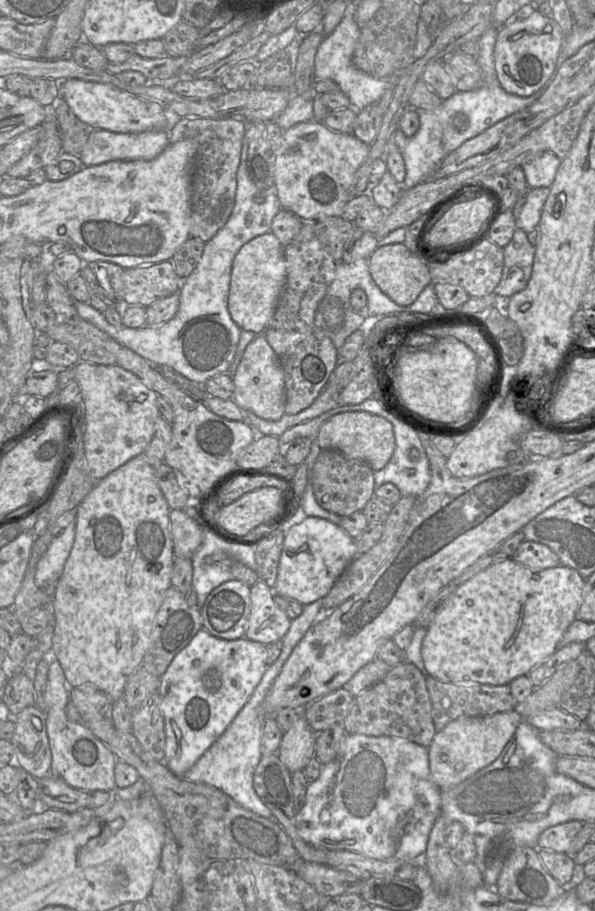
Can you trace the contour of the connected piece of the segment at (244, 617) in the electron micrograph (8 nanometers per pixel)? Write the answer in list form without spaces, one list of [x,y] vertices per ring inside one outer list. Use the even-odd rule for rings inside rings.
[[[232,579],[213,589],[201,608],[203,628],[224,640],[245,637],[251,608],[250,588]]]

